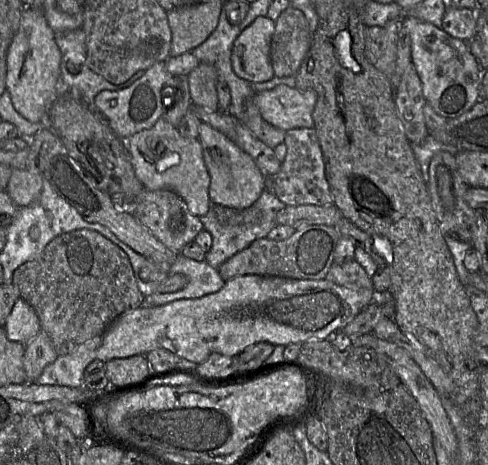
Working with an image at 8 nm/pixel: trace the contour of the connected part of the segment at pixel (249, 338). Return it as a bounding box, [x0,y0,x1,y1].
[96,275,375,364]

